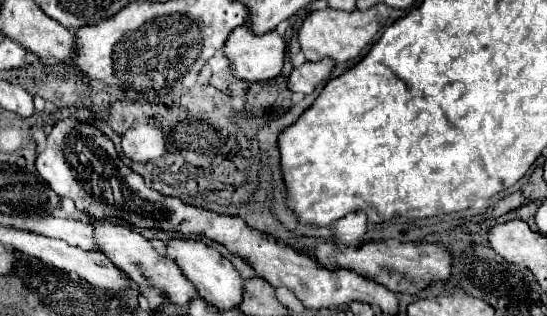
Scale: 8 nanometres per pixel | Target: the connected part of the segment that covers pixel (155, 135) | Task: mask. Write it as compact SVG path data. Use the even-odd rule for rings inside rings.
M137 125L121 135L121 151L131 161L153 161L165 153L163 131L151 125Z

